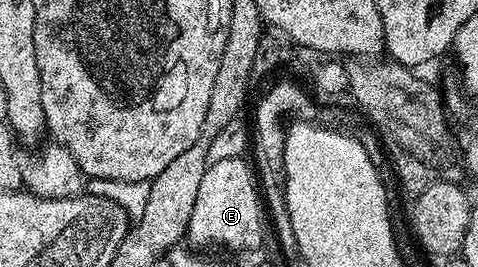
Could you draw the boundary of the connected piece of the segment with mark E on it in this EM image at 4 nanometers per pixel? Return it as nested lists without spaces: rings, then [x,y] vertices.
[[[246,158],[217,161],[208,166],[197,202],[193,204],[193,217],[185,236],[192,248],[228,247],[231,251],[251,251],[263,243],[265,203],[259,200],[259,187],[255,184],[255,171]]]

